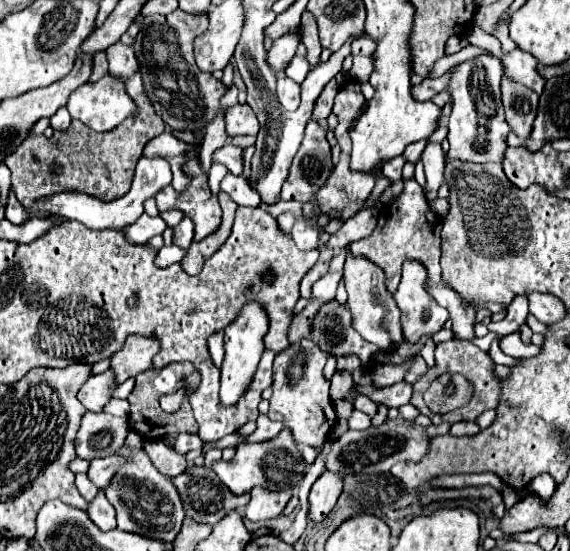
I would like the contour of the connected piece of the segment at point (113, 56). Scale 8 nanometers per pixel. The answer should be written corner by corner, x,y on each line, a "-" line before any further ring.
121,41
107,49
107,59
109,59
109,73
121,81
127,81
131,75
139,71
133,47
123,45

